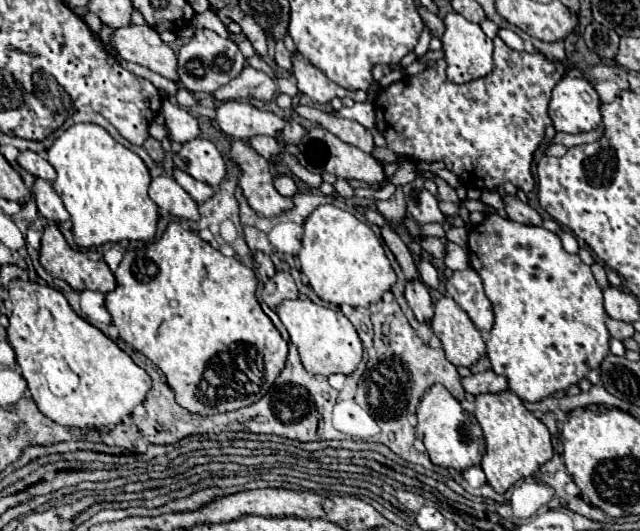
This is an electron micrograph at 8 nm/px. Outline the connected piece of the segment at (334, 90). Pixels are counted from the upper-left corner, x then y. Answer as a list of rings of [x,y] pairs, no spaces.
[[[298,51],[292,53],[292,75],[296,77],[298,91],[314,99],[316,103],[330,103],[334,97],[346,97],[350,95],[355,102],[366,101],[366,91],[347,90],[336,83],[332,83],[318,67],[308,63],[304,55]]]

